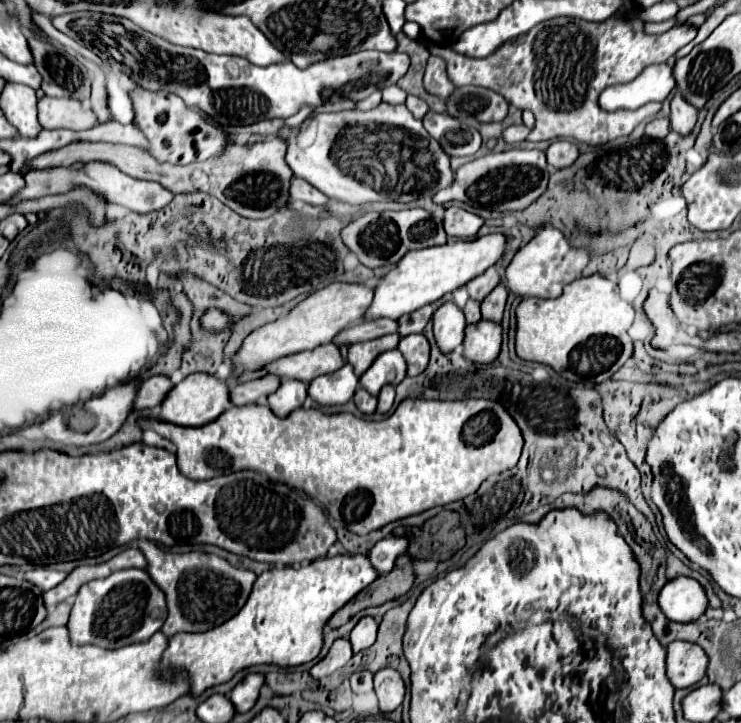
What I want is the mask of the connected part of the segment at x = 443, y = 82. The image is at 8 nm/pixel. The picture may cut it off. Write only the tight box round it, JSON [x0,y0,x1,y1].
[423,55,454,101]

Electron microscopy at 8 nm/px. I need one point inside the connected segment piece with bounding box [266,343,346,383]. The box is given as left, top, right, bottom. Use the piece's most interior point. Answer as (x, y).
(306, 365)

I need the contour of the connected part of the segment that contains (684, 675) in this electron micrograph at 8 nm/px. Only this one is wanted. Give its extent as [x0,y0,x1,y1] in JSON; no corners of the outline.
[666,641,708,689]

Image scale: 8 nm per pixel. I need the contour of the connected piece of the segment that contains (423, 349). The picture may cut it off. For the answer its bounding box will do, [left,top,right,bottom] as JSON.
[398,333,430,375]

